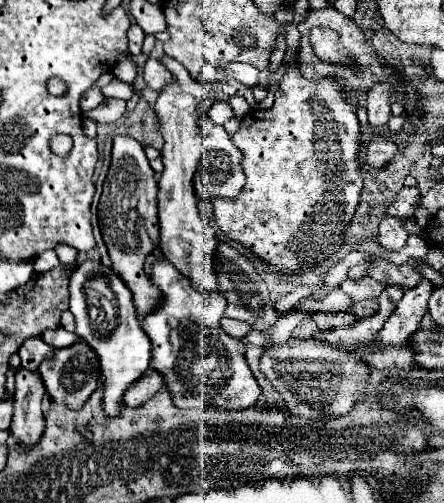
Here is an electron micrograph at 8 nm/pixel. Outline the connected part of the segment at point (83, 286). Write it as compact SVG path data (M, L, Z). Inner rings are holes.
M85 259L69 279L69 311L75 315L75 333L85 339L101 359L101 381L105 385L105 415L113 417L119 411L123 393L129 383L137 381L151 363L151 341L141 329L133 295L125 281L107 265L95 259Z

